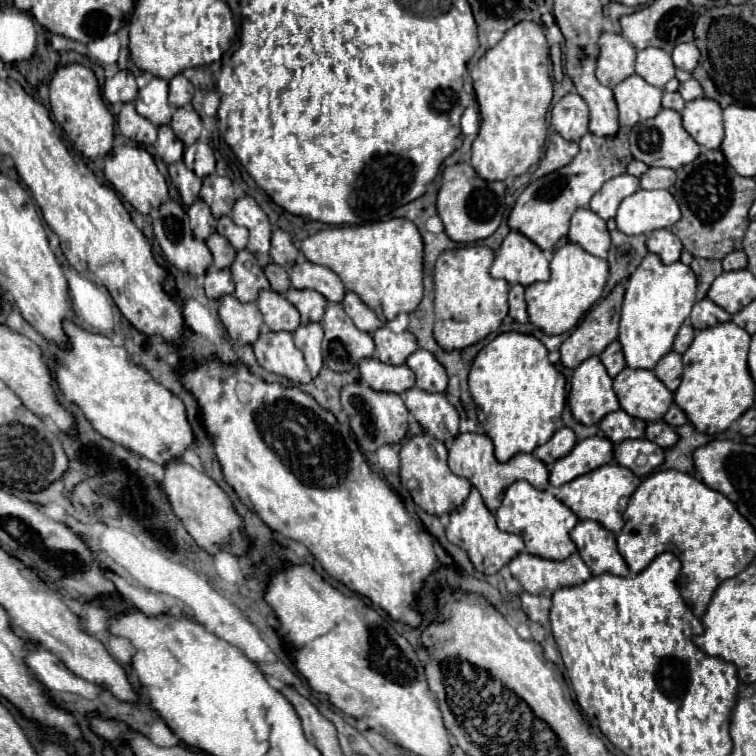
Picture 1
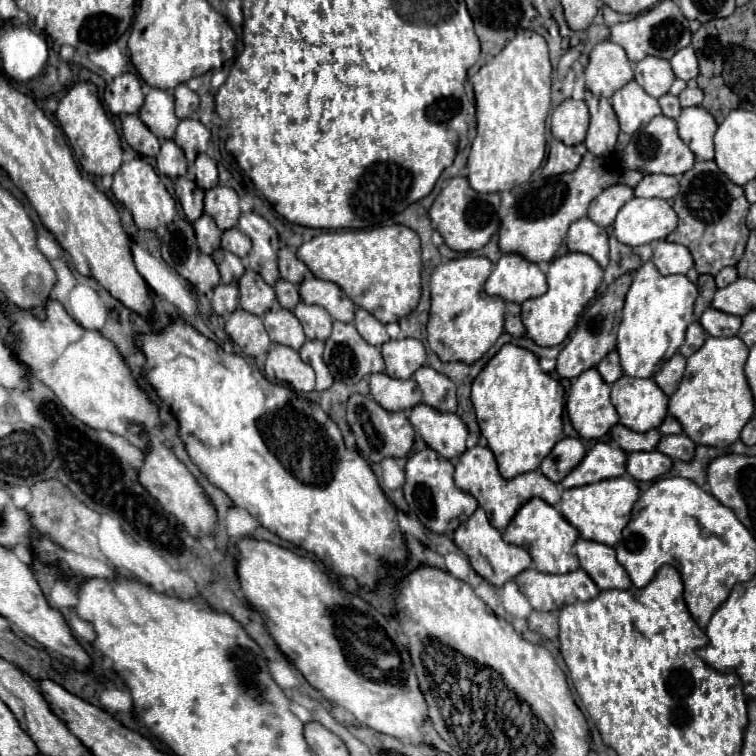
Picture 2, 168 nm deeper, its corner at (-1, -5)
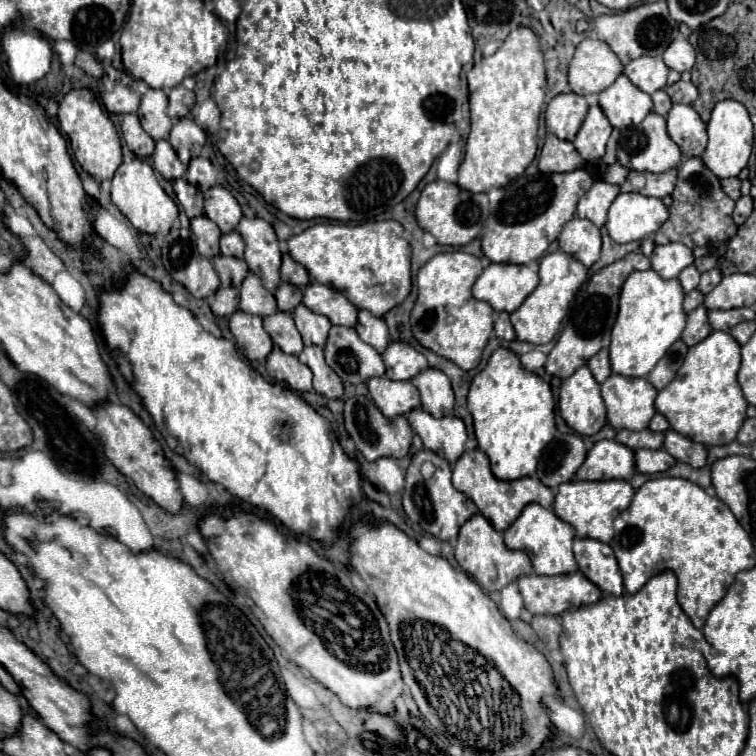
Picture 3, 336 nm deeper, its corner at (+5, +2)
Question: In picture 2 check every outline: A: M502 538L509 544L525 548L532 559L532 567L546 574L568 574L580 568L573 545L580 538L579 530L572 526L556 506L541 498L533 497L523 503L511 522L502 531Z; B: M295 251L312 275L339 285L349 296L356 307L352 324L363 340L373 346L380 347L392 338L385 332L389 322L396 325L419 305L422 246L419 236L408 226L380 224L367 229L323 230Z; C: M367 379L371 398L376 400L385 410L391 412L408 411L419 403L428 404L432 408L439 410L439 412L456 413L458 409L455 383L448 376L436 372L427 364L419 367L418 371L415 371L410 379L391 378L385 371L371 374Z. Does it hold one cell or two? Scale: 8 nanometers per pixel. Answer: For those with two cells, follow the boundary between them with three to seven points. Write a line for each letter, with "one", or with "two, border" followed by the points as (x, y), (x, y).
A: one
B: two, border (356, 307), (363, 307), (387, 327)
C: two, border (412, 378), (421, 392), (422, 402)

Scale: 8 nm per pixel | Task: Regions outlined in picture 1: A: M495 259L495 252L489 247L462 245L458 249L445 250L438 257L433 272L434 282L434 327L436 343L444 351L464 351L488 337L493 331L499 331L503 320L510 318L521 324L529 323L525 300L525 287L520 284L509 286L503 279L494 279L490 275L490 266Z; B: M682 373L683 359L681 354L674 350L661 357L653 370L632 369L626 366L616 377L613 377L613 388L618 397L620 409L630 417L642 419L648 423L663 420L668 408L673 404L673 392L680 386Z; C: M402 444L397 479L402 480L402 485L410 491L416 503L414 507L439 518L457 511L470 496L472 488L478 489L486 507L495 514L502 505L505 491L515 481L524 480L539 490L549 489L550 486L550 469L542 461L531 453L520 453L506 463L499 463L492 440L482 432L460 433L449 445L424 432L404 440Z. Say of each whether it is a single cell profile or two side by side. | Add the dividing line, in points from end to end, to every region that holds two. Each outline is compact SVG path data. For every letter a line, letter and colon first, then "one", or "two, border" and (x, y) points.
A: two, border (509, 286), (506, 300), (508, 317)
B: two, border (653, 370), (653, 373), (672, 392)
C: two, border (448, 445), (446, 448), (448, 467), (455, 474), (465, 478), (473, 487)

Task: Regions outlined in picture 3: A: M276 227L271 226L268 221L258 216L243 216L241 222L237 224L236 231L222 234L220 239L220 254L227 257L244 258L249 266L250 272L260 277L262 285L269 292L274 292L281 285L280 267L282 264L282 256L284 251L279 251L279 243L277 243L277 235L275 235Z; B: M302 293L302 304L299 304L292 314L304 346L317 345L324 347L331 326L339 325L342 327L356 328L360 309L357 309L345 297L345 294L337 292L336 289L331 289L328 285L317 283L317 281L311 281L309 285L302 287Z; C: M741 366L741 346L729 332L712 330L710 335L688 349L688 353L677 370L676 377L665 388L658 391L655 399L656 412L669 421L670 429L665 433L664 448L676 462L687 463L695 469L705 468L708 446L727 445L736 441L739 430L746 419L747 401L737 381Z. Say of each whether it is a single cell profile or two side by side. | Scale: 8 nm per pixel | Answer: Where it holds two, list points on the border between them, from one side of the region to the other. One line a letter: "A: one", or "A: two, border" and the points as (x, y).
A: two, border (236, 229), (244, 243), (244, 257)
B: two, border (301, 304), (323, 315), (332, 325)
C: two, border (670, 428), (689, 438), (707, 446)

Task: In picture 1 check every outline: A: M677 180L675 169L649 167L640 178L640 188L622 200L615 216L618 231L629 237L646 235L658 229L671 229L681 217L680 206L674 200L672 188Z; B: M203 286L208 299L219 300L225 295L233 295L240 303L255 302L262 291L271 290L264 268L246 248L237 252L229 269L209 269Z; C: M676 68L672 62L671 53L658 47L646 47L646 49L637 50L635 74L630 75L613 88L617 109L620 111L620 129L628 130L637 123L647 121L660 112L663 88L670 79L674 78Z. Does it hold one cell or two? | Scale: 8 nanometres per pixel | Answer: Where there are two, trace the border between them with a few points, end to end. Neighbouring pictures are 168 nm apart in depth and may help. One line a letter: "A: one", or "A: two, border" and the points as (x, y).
A: two, border (640, 188), (664, 188), (671, 190)
B: two, border (229, 267), (234, 283), (233, 294)
C: two, border (635, 74), (639, 74), (648, 83), (662, 89)

